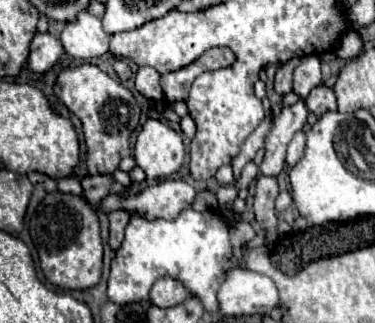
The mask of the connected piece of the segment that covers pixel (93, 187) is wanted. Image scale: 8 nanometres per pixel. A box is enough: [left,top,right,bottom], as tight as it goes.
[80,176,112,206]

